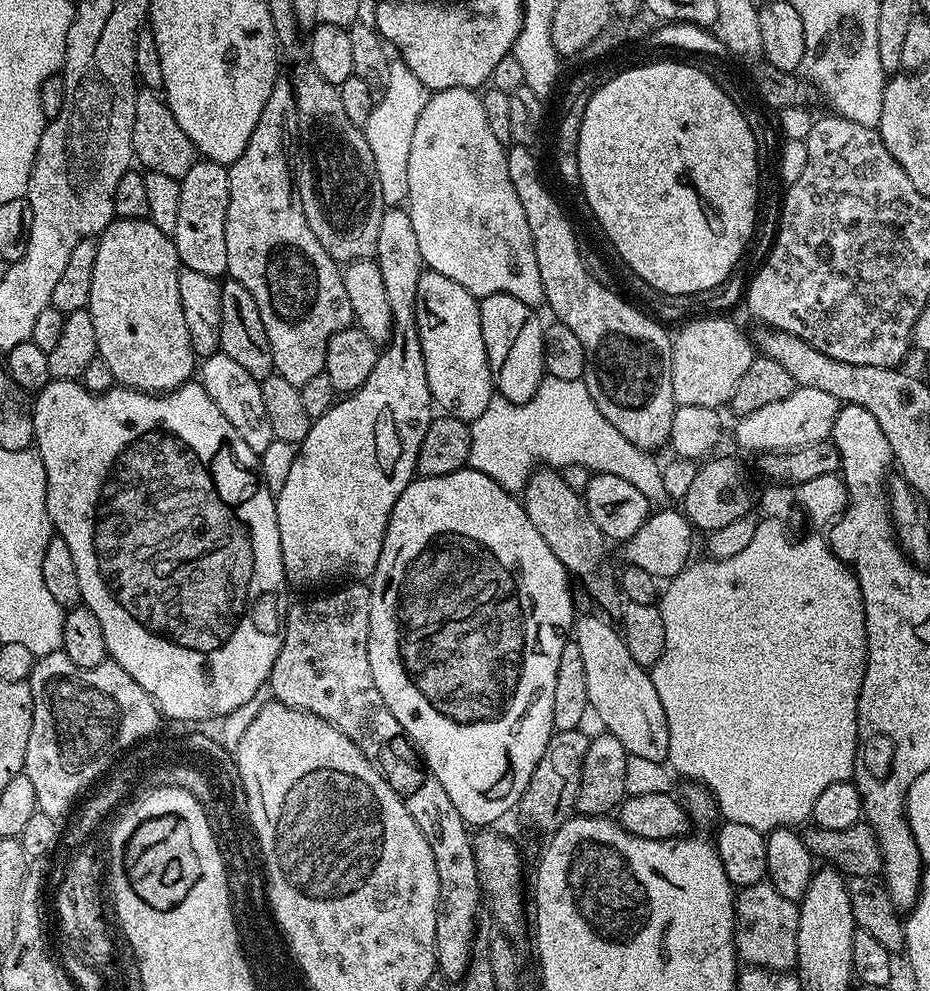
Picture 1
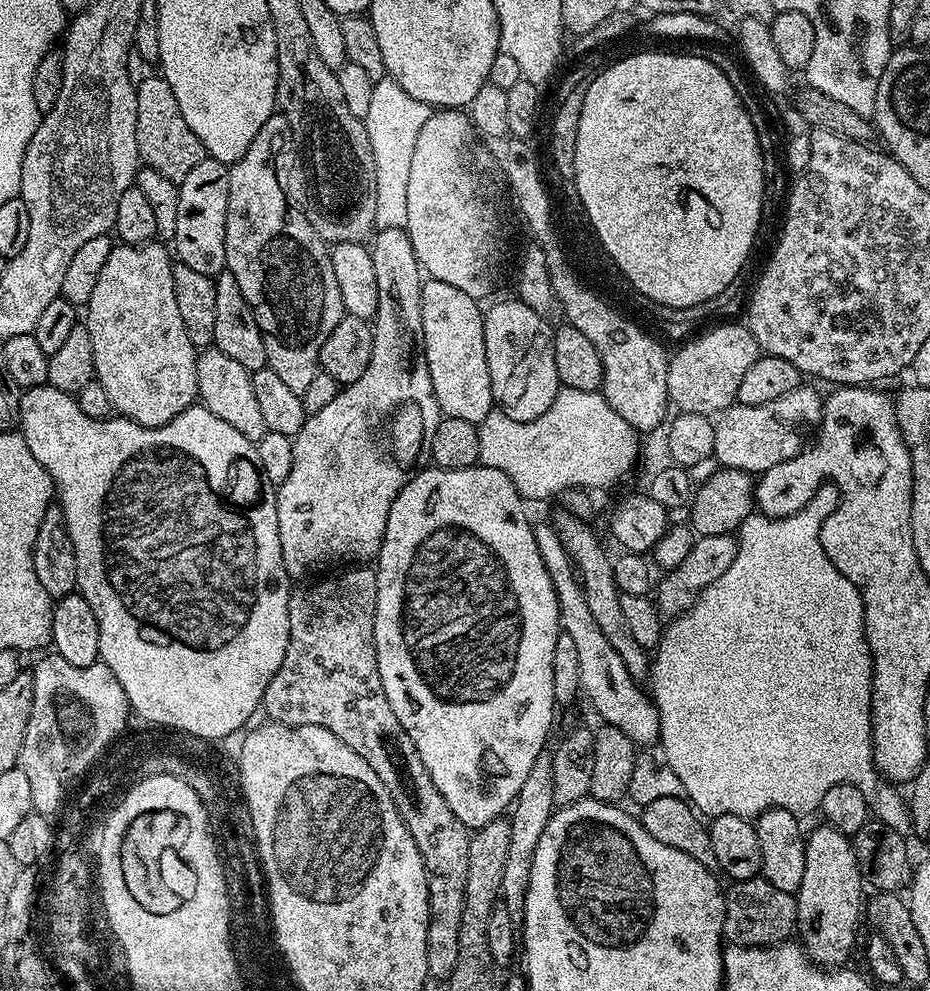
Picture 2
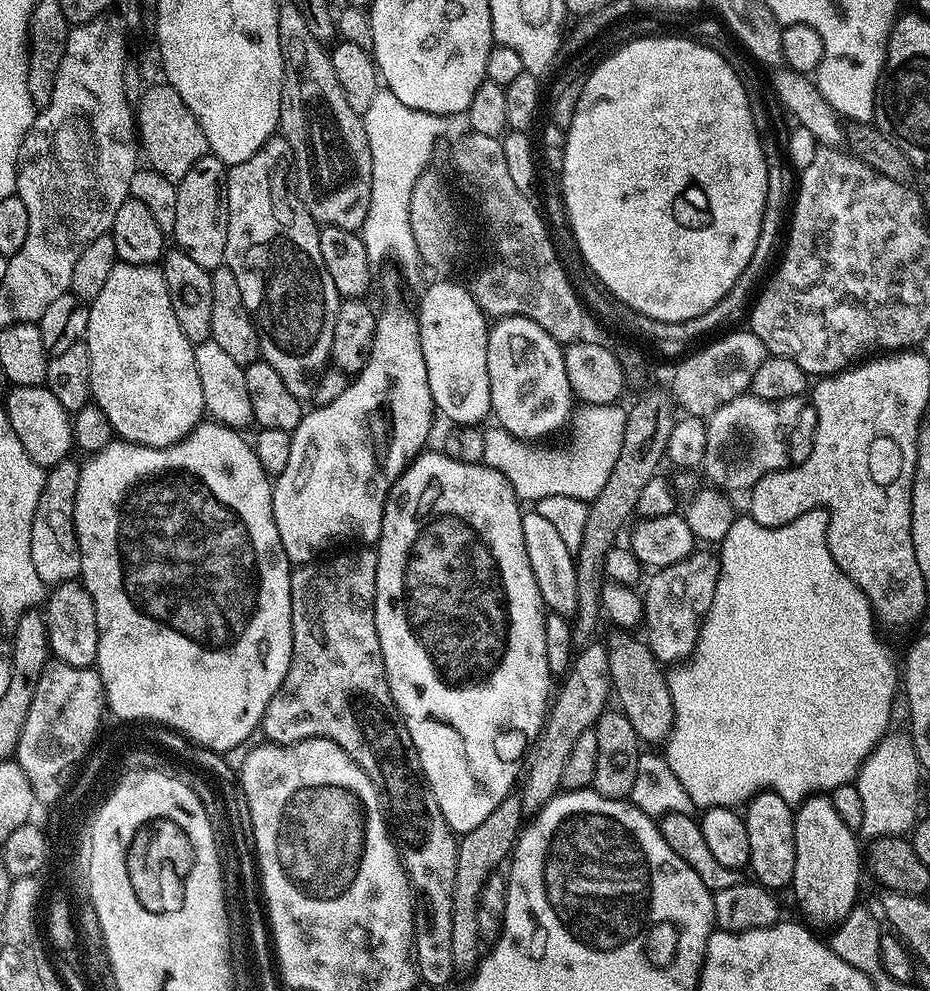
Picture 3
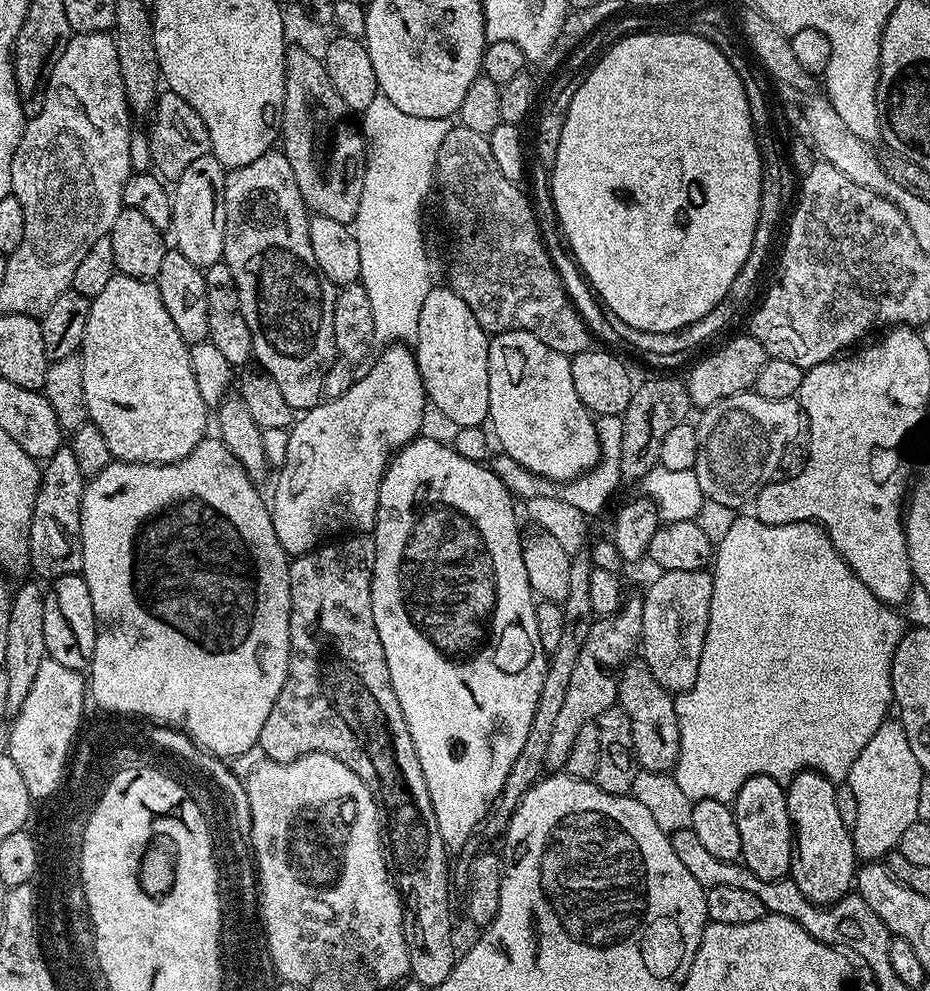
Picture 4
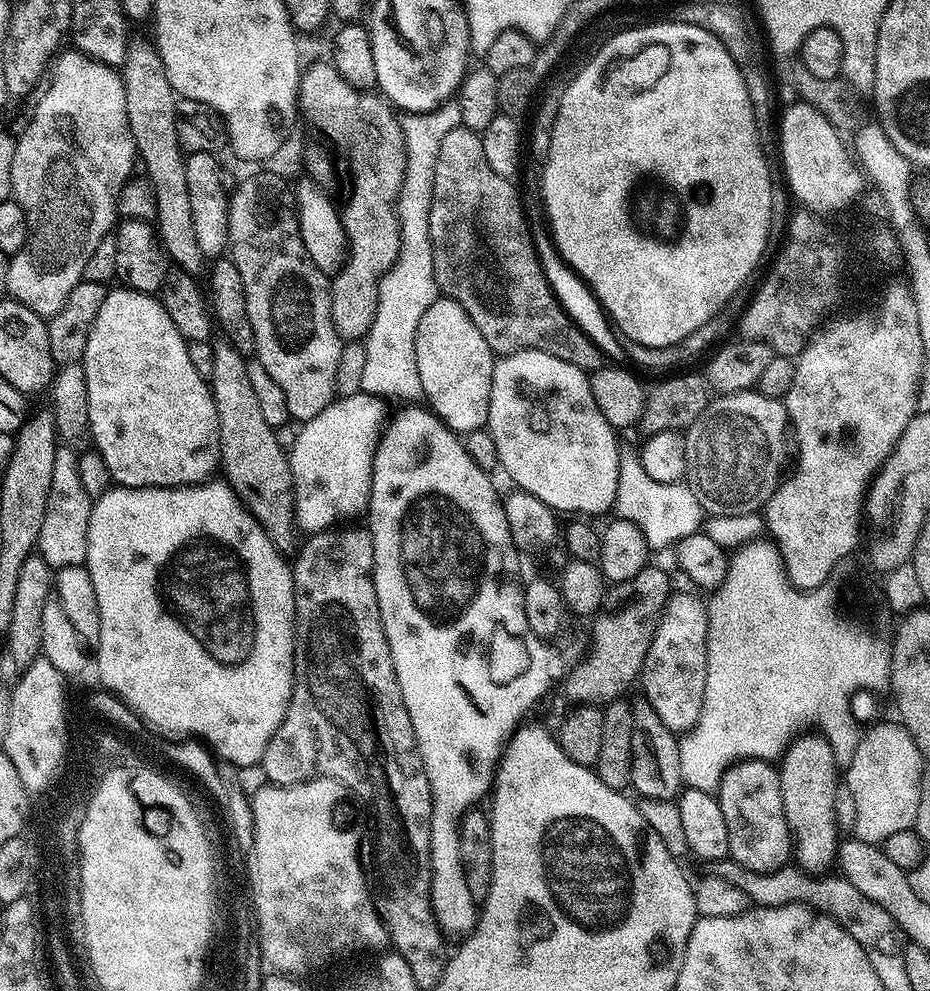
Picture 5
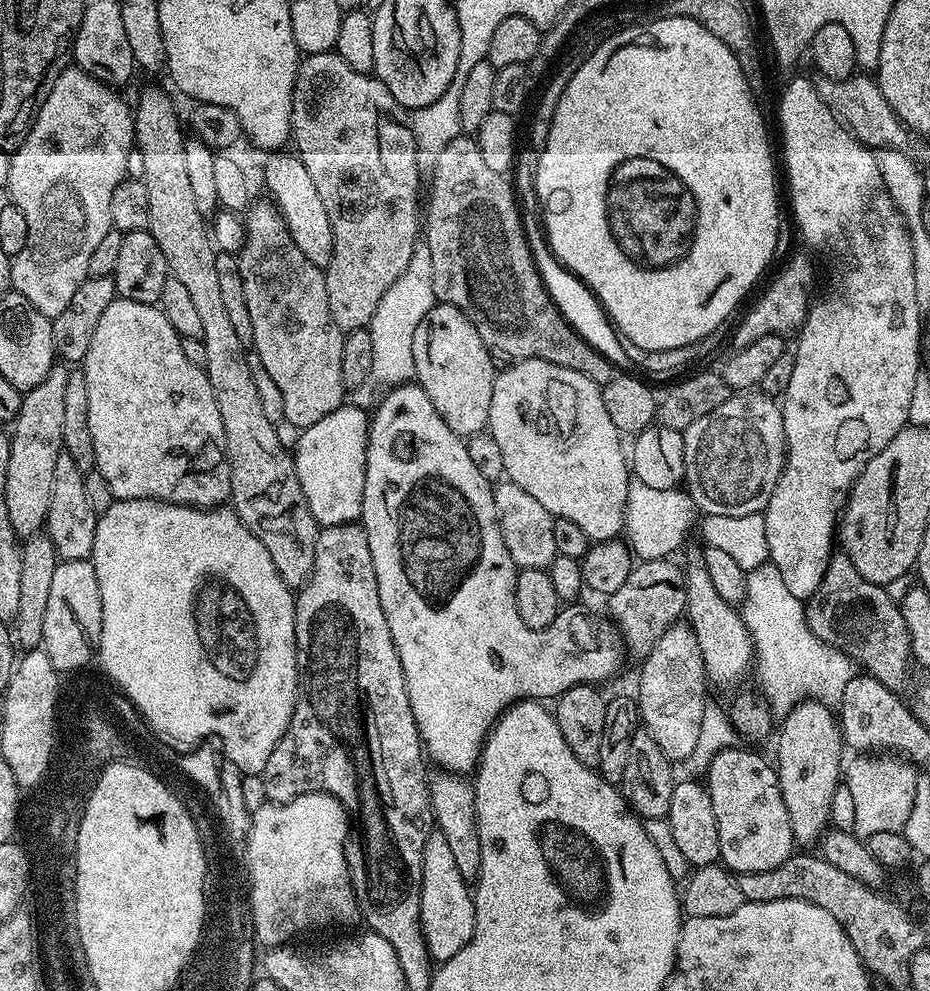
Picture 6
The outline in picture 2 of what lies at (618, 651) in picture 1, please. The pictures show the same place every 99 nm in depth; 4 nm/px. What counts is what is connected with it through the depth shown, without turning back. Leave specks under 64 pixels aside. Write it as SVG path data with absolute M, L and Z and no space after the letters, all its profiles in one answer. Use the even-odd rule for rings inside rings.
M537 523L535 542L558 598L561 631L569 633L574 646L577 647L579 680L583 695L585 698L587 696L603 723L622 730L638 746L654 744L660 736L660 715L655 703L645 691L643 693L640 690L641 685L626 670L625 663L614 650L614 646L610 645L605 634L598 629L594 614L586 603L583 585L579 582L575 565L562 546L555 527L549 523Z

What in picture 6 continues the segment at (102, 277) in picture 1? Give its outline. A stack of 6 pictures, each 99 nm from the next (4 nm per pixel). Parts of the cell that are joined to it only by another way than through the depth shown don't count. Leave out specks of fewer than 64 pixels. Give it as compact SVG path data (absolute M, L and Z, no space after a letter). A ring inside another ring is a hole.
M115 299L106 306L106 311L102 313L102 318L98 322L98 327L94 329L94 338L90 341L90 350L86 350L86 358L82 361L82 371L86 378L86 394L90 398L90 438L94 438L94 458L96 459L94 468L106 478L106 486L110 486L113 497L117 500L164 500L168 504L188 504L191 508L214 508L223 505L232 495L232 483L230 482L230 466L226 462L224 447L226 446L226 434L222 430L222 414L218 414L218 402L214 402L214 390L210 390L208 376L201 365L190 362L186 354L182 354L180 345L181 336L176 333L174 326L166 318L166 314L161 312L154 304L143 304L142 302L130 302L129 300Z

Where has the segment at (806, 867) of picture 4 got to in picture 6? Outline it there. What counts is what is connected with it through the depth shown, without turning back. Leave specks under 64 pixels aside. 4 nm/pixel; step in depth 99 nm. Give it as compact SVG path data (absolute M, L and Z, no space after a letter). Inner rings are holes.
M801 700L784 717L784 725L779 725L780 741L776 744L774 767L780 783L782 802L786 802L786 814L790 814L790 830L797 845L815 845L830 827L830 805L834 799L834 790L842 782L842 762L846 745L841 737L838 716L829 705L819 700Z

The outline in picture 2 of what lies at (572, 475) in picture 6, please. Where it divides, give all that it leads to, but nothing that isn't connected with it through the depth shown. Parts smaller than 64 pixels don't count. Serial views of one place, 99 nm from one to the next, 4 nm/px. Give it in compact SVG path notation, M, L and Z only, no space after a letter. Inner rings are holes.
M519 298L511 299L500 300L484 312L486 366L490 366L495 407L514 422L530 422L550 410L562 387L554 366L554 328Z

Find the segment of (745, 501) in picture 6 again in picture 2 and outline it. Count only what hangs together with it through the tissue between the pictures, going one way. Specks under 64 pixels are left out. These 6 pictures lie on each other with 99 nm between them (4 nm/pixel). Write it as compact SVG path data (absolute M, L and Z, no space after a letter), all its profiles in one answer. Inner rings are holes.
M801 386L774 398L774 402L762 402L762 406L736 404L715 421L714 450L715 463L720 468L733 468L749 474L762 474L778 462L786 462L802 451L800 428L807 424L819 425L824 415L825 397L812 388Z

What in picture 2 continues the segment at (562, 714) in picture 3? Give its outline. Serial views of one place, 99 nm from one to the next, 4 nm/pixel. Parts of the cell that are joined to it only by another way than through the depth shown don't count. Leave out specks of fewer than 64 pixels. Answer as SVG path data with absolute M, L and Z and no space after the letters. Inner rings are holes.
M541 754L534 766L530 766L530 774L526 774L526 782L522 782L522 790L518 790L508 820L510 851L506 853L506 870L502 870L500 900L502 907L510 910L510 918L518 926L524 922L524 895L528 889L530 862L534 862L534 846L538 846L542 830L546 830L546 822L550 822L556 807L552 786L552 758L551 755Z

